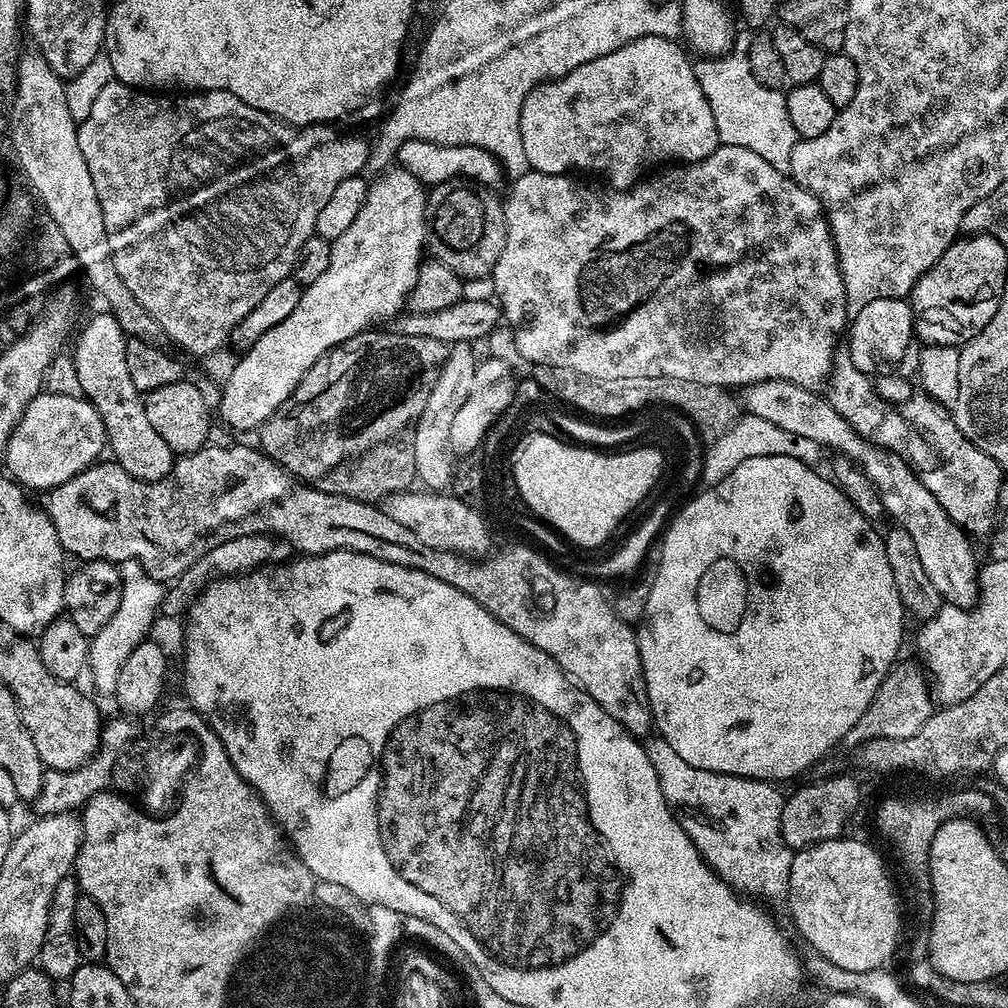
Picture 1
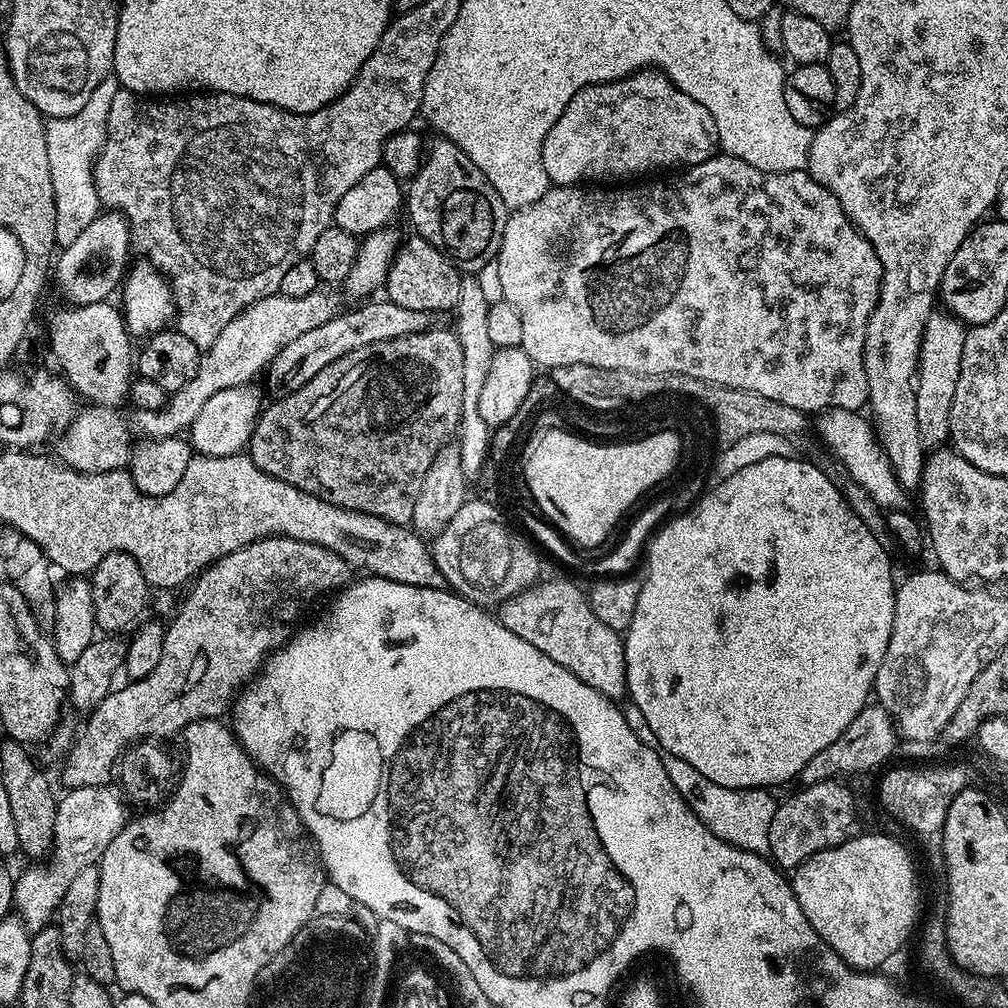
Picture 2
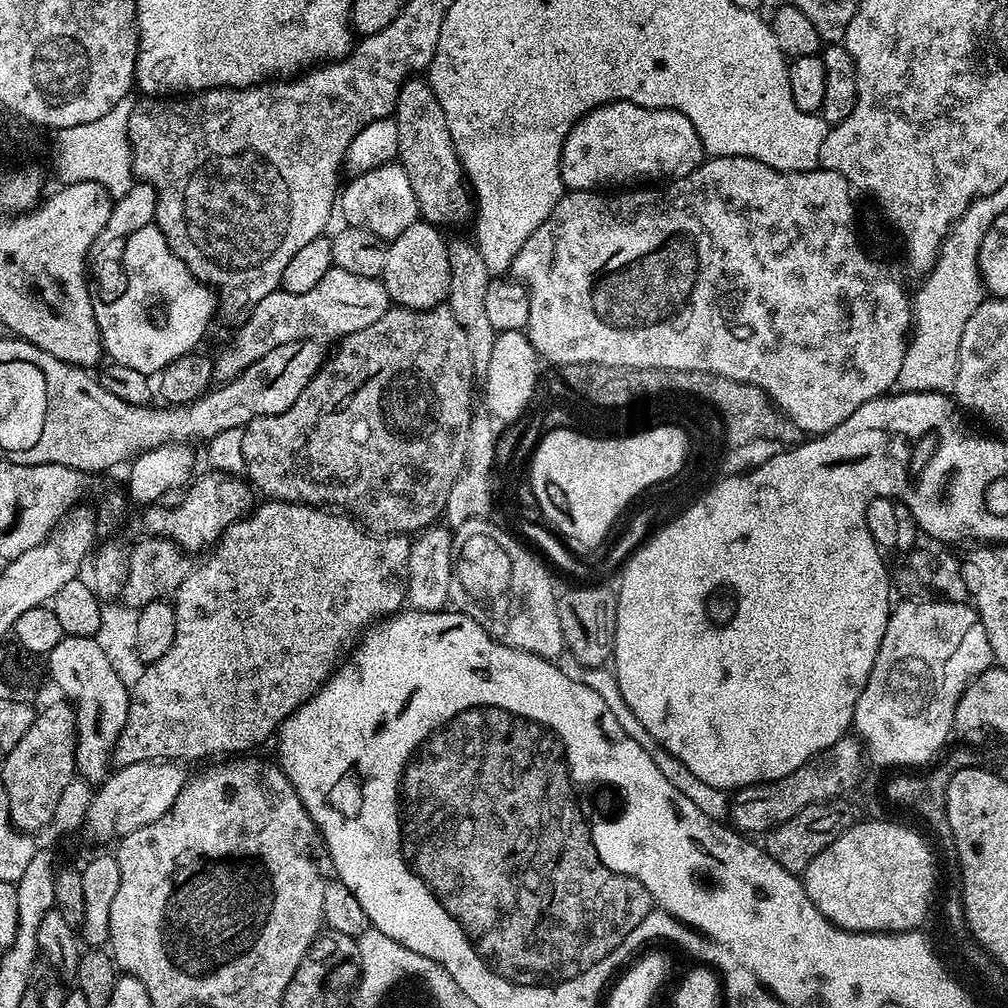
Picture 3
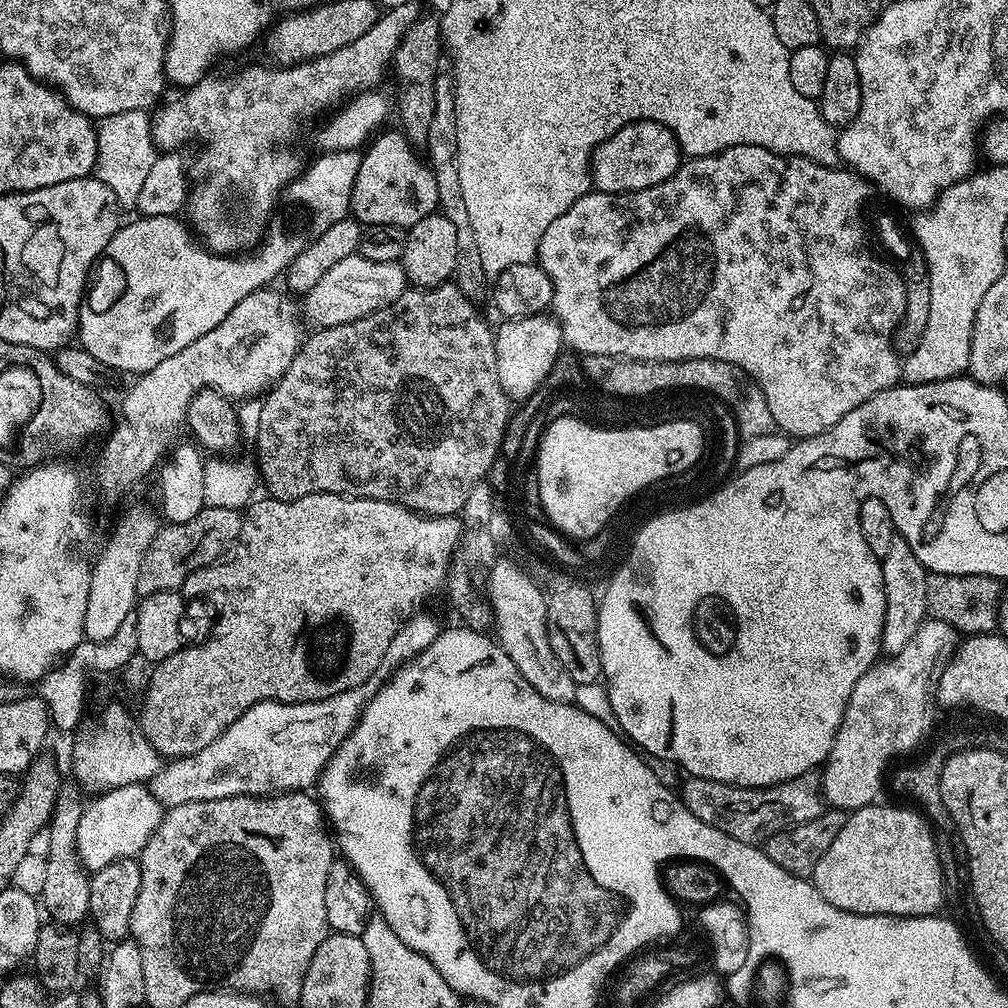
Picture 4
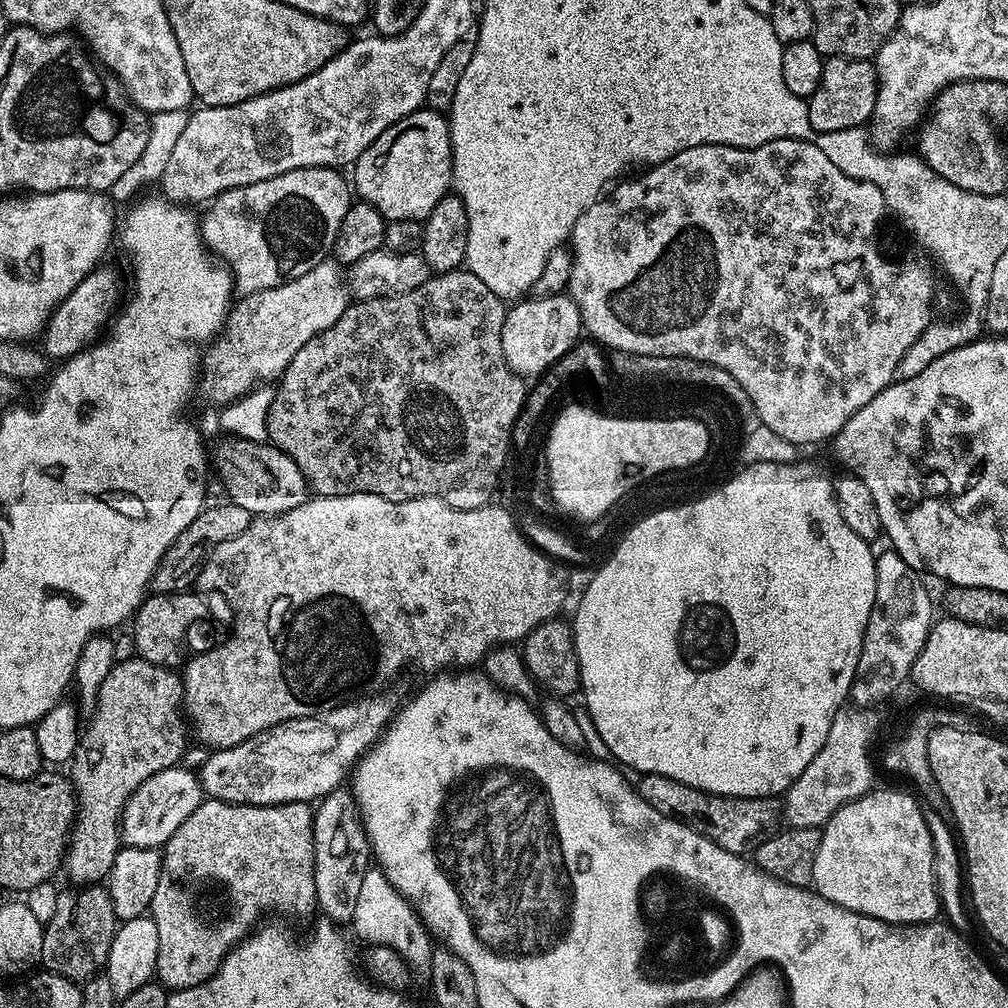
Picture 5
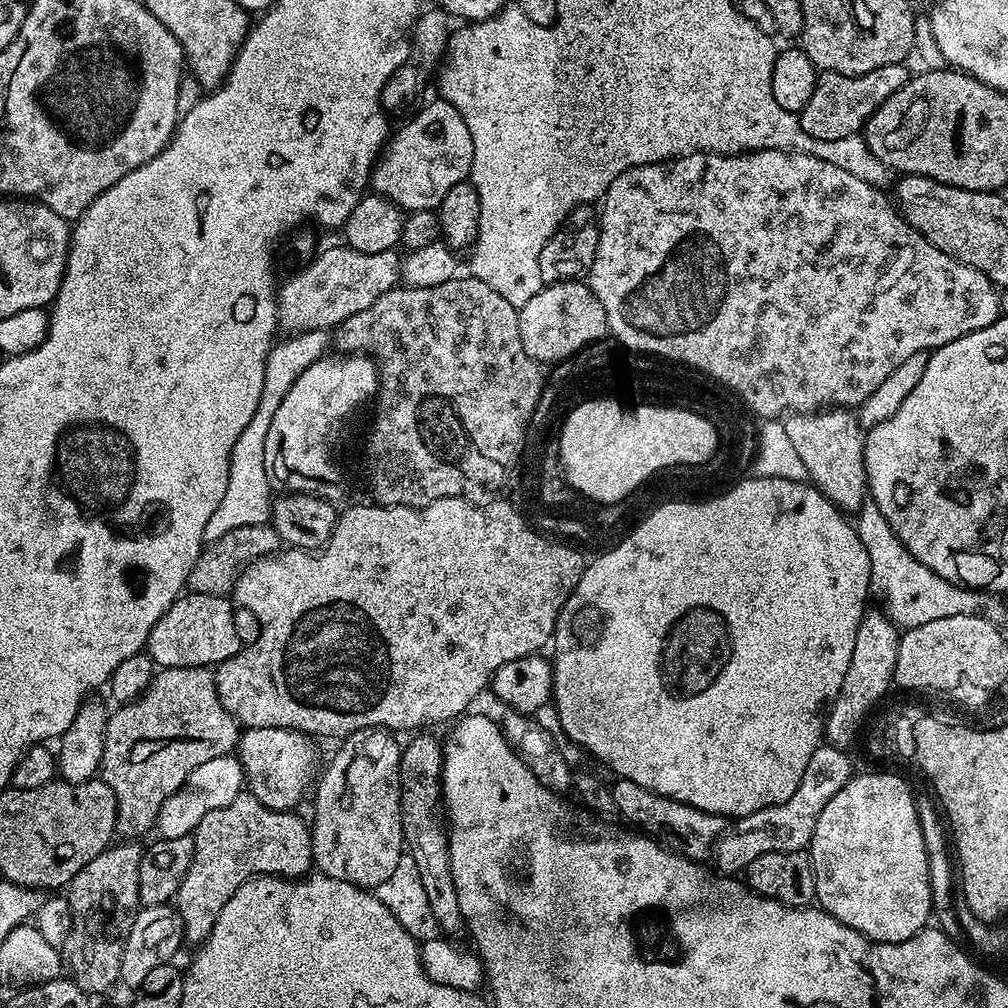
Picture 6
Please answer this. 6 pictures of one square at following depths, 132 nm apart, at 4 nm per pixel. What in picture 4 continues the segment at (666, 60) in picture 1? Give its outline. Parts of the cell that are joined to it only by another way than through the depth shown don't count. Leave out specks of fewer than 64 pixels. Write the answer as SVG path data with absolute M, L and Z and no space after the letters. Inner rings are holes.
M639 120L622 126L592 151L592 188L598 192L637 192L666 182L680 169L680 144L666 126L653 120Z

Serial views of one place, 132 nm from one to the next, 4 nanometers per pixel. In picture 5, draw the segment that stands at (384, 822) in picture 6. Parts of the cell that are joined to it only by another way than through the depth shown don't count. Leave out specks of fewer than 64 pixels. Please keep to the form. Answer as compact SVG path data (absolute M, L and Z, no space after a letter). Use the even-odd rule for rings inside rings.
M341 786L328 793L315 805L312 829L316 842L314 886L319 911L324 911L321 913L333 922L351 921L354 906L358 906L362 878L366 878L374 857L364 822L360 819L360 808L347 787Z

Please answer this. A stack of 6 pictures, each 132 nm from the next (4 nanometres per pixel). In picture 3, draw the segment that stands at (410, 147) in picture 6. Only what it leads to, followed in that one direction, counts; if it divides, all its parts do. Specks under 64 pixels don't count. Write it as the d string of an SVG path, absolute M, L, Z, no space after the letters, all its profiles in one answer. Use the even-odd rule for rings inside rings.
M399 162L383 164L360 176L351 177L343 185L338 196L338 212L344 215L343 223L349 228L371 230L385 242L390 242L406 230L420 216L418 198L414 198L414 189L410 178Z

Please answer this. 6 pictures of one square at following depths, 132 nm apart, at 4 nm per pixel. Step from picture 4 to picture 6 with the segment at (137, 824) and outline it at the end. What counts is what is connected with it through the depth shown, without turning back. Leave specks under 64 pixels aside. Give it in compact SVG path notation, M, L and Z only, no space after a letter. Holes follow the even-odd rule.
M235 755L210 758L210 762L198 766L198 770L194 770L194 774L186 778L186 782L173 796L162 802L160 812L156 815L155 831L157 833L160 831L159 835L166 840L192 836L198 822L202 822L202 818L210 814L210 810L222 810L222 806L230 806L234 798L242 795L243 788L240 787L243 784L246 784L244 766Z

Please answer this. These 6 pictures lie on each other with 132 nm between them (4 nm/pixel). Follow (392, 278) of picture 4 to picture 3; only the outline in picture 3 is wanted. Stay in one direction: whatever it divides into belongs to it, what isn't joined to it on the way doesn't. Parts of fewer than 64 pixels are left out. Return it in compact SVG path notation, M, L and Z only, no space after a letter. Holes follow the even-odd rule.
M332 267L324 275L322 282L318 282L318 286L314 286L314 290L310 290L306 294L290 294L283 290L266 294L266 298L262 298L262 302L258 302L258 306L254 306L254 310L244 319L244 323L235 329L236 337L229 342L228 348L221 350L220 357L215 357L212 366L213 377L220 382L232 380L242 370L246 370L254 362L258 362L258 358L262 358L262 354L270 354L270 350L274 350L274 346L286 346L286 342L323 341L324 336L337 335L336 337L340 338L349 336L352 332L370 326L370 322L378 322L378 318L382 318L382 314L386 314L388 307L390 307L388 292L379 279L358 278L358 274L346 274L346 270Z

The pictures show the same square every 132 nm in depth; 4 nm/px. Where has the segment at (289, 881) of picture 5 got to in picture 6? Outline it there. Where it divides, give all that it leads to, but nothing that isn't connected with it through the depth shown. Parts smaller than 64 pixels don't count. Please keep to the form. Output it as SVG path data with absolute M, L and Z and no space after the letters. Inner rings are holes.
M242 794L230 802L230 806L222 806L222 810L210 810L202 822L198 822L192 836L194 856L190 868L182 878L174 897L176 913L180 915L180 924L184 927L184 940L192 946L203 944L210 934L222 906L238 890L238 886L254 876L270 875L285 878L299 878L309 875L312 863L312 833L309 825L295 811L268 809L253 794Z

